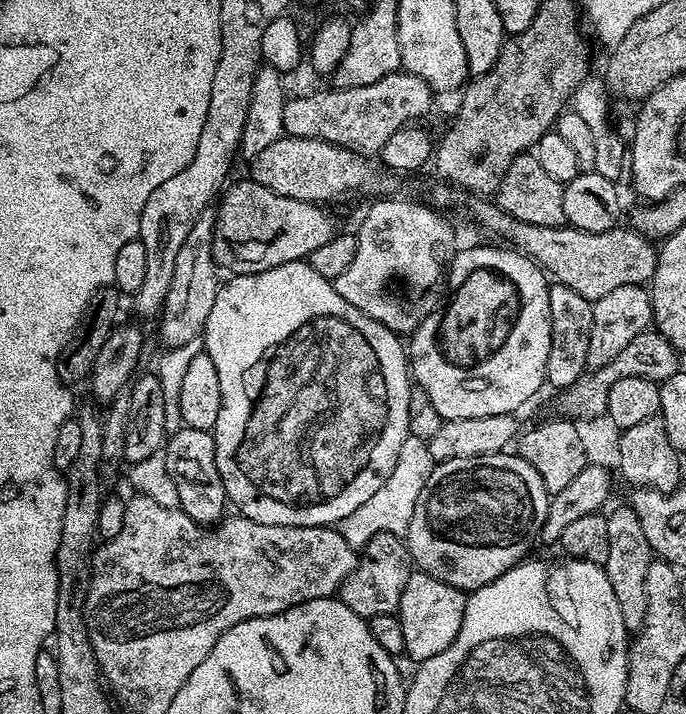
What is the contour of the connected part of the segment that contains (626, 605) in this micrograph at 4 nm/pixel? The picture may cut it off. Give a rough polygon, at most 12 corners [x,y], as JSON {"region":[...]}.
{"region":[[631,506],[607,513],[602,571],[629,634],[646,616],[654,553]]}

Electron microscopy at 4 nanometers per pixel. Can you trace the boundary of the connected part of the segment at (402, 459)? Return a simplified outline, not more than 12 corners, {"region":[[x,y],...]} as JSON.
{"region":[[405,438],[390,478],[338,531],[363,550],[403,537],[434,461],[427,440]]}

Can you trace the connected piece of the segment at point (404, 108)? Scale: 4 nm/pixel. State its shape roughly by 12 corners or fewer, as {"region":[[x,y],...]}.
{"region":[[403,70],[293,95],[287,135],[375,157],[432,108]]}

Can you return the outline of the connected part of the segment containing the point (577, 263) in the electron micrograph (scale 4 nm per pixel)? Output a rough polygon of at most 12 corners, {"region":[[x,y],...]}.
{"region":[[488,198],[472,216],[555,283],[595,301],[647,285],[657,245],[631,227],[518,222]]}

